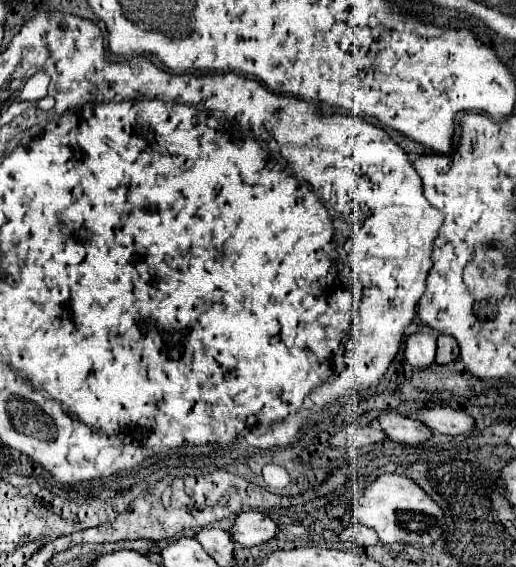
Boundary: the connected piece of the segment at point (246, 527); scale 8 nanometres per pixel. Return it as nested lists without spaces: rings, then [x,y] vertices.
[[[240,512],[230,528],[232,538],[240,546],[256,546],[276,536],[278,526],[262,512]]]

